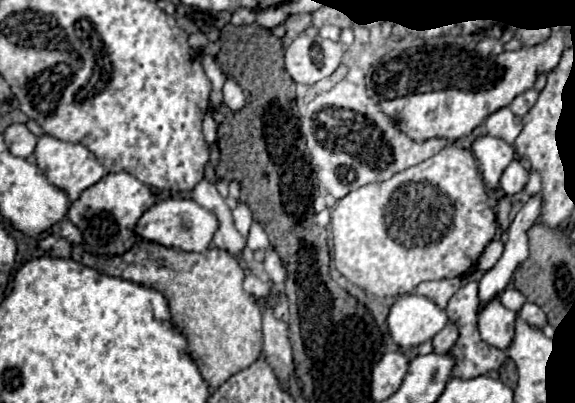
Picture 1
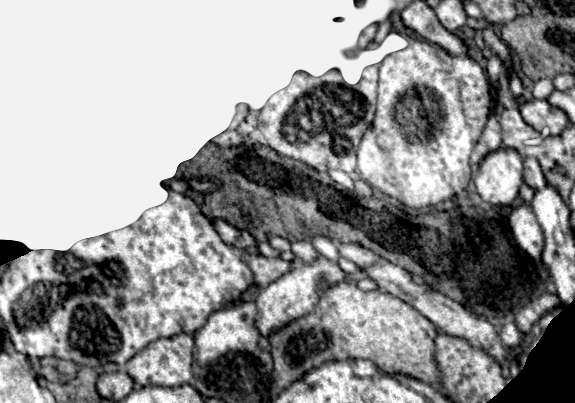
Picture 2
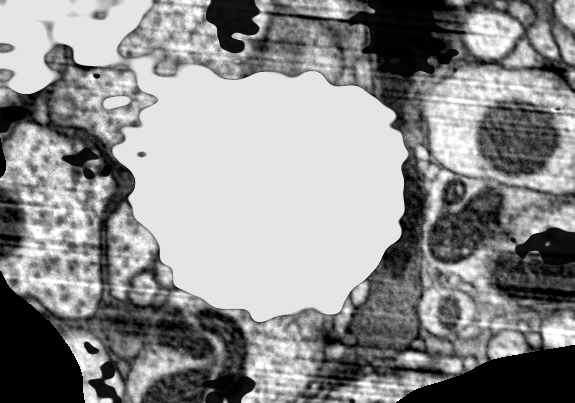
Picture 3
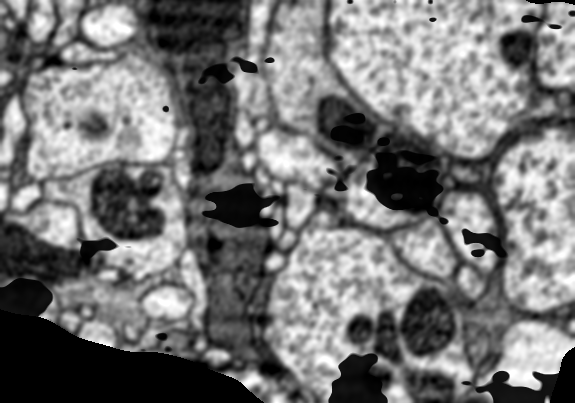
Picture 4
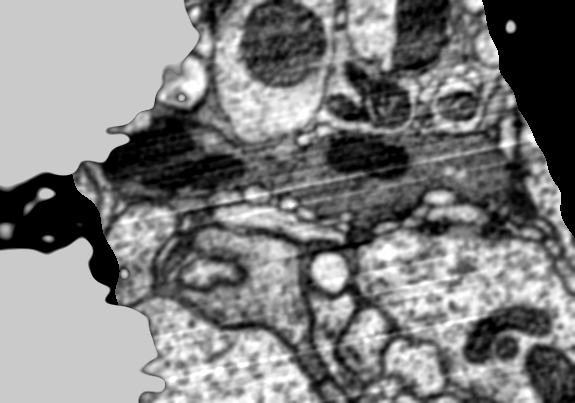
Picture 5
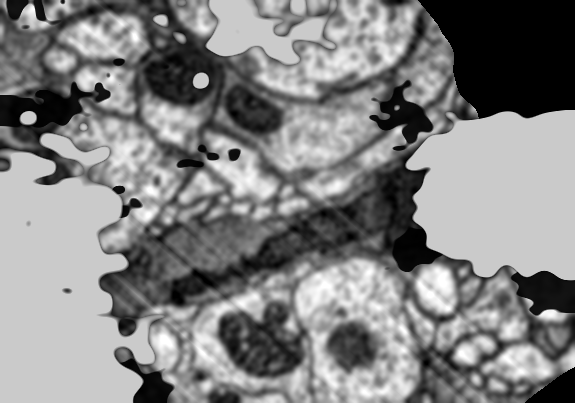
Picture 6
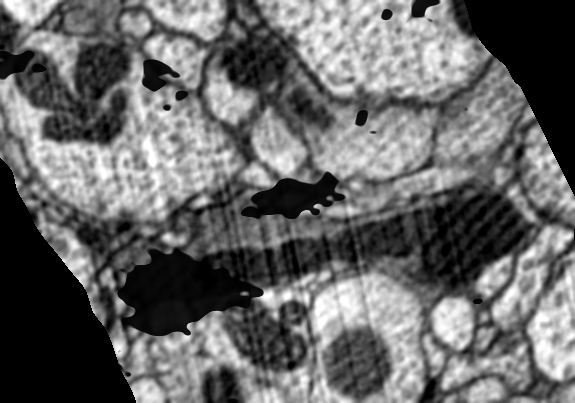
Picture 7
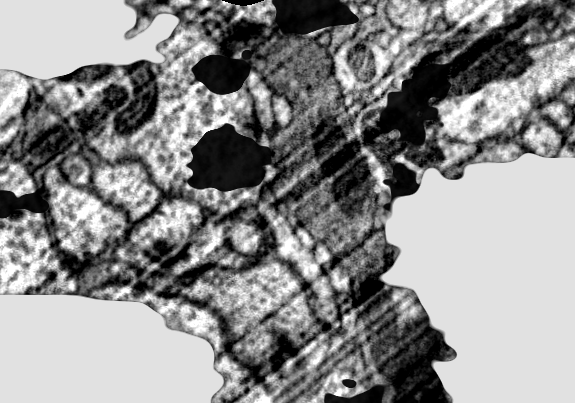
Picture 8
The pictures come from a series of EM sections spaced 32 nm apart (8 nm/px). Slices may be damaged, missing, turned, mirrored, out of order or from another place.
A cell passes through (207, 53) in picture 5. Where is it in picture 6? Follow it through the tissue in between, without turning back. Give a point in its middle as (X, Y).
(424, 327)

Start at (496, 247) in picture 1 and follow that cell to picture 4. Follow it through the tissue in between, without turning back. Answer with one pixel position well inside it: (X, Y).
(1, 79)

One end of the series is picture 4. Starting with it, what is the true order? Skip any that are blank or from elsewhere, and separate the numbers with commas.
4, 6, 2, 7, 1, 3, 8, 5

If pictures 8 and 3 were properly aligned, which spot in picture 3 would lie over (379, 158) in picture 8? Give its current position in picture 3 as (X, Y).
(438, 214)

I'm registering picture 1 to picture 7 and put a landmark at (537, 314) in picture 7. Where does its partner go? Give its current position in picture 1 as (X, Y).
(442, 398)

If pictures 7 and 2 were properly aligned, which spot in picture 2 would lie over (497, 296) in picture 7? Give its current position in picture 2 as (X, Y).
(535, 216)

